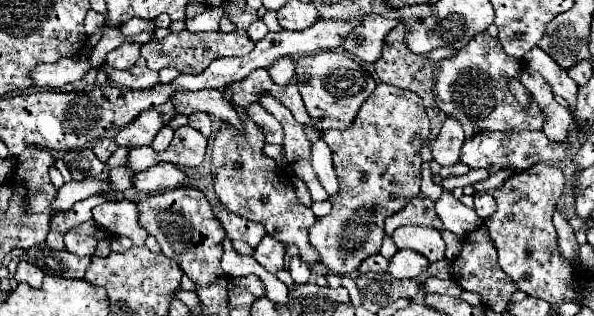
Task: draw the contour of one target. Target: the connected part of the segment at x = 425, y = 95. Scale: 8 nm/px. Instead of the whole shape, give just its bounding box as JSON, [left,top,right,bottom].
[374,26,456,110]

